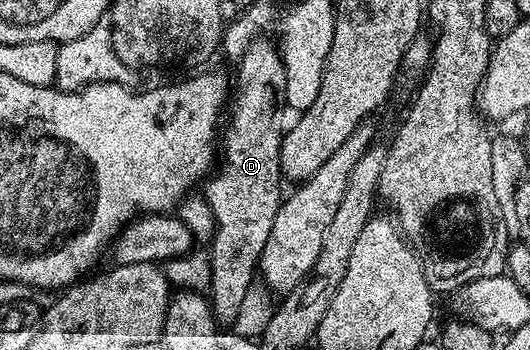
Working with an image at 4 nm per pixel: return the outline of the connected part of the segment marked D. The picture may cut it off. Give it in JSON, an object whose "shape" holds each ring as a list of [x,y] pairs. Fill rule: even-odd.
{"shape":[[[255,38],[246,47],[246,53],[237,61],[238,93],[233,93],[232,103],[228,108],[230,125],[225,125],[220,136],[220,156],[226,161],[217,165],[216,171],[205,181],[204,204],[214,215],[214,241],[210,244],[210,286],[208,299],[214,309],[215,317],[222,322],[232,322],[238,317],[238,311],[244,300],[244,294],[256,278],[258,260],[262,257],[264,246],[268,242],[268,234],[272,234],[272,222],[276,222],[278,208],[282,205],[284,177],[278,161],[284,123],[282,124],[282,108],[286,104],[286,71],[282,61],[282,53],[277,43],[269,44],[263,38]]]}

